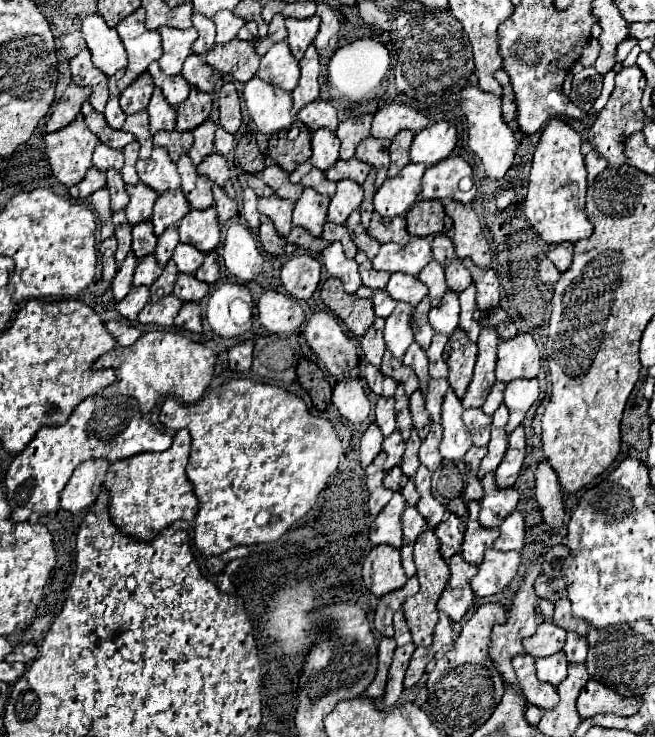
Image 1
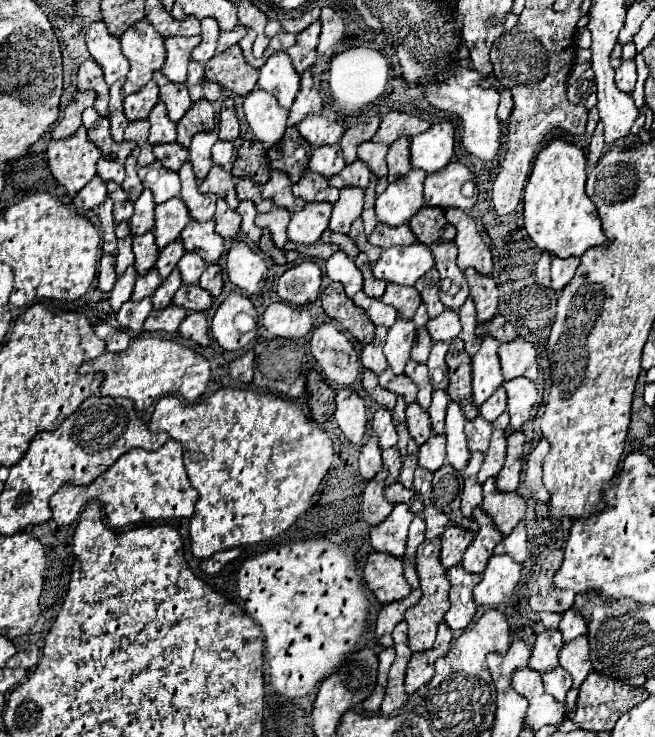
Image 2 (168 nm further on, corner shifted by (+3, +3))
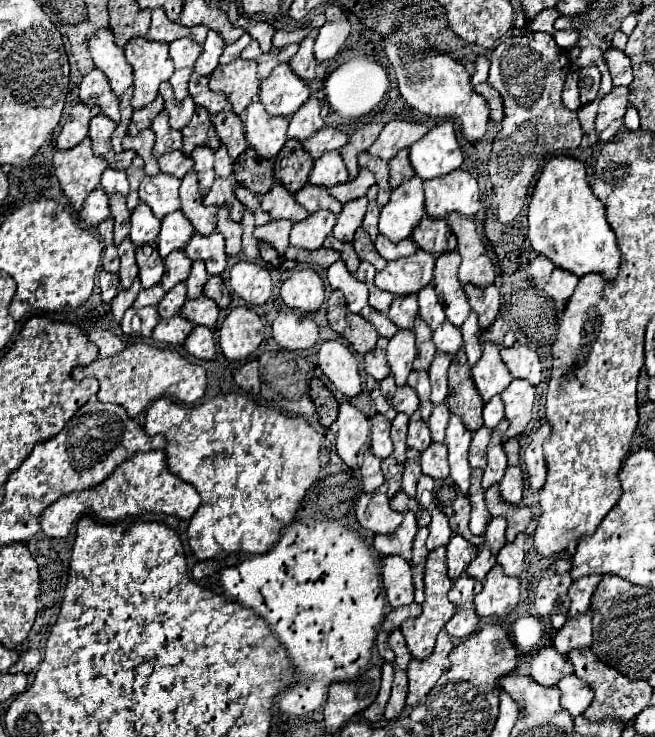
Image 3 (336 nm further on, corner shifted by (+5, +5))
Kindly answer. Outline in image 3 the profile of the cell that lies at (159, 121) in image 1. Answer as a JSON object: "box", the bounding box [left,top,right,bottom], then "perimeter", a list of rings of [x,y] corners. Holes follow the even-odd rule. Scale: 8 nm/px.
{"box":[150,110,182,156],"perimeter":[[[162,110],[154,118],[150,128],[156,134],[156,144],[154,144],[154,150],[152,150],[156,156],[162,156],[162,154],[166,154],[170,150],[182,150],[182,134],[180,134],[180,130],[172,130],[170,128],[166,110]]]}

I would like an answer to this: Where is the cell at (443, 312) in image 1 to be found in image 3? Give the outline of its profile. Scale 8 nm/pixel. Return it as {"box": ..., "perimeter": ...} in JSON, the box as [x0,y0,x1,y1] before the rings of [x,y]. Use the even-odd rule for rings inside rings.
{"box":[432,322,462,354],"perimeter":[[[442,322],[438,330],[434,330],[432,340],[436,344],[436,350],[456,354],[462,348],[462,334],[458,326],[452,326],[452,322]]]}

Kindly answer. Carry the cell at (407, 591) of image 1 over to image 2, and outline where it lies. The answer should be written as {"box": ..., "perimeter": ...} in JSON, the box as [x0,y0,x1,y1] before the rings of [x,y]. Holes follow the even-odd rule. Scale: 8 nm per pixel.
{"box":[376,590,422,648],"perimeter":[[[412,590],[412,594],[406,600],[398,600],[398,604],[386,604],[376,620],[376,636],[378,642],[388,648],[392,646],[392,630],[398,622],[404,620],[404,612],[412,606],[418,604],[418,600],[422,598],[422,590]]]}

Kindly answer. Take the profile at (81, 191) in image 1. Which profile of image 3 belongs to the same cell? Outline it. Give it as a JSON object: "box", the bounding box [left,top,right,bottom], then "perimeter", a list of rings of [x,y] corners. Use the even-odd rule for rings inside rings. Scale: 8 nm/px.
{"box":[78,188,110,226],"perimeter":[[[102,188],[92,190],[92,194],[88,194],[88,200],[84,200],[82,210],[78,212],[78,218],[84,220],[88,226],[98,226],[102,220],[106,220],[110,214],[108,208],[108,194],[104,194]]]}

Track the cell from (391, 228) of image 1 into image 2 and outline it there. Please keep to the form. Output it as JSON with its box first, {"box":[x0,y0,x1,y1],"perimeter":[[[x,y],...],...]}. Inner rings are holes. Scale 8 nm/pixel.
{"box":[368,224,416,250],"perimeter":[[[378,224],[374,228],[374,232],[368,236],[368,242],[374,246],[380,246],[382,250],[390,248],[390,246],[410,246],[416,242],[416,236],[412,234],[412,230],[408,226],[402,228],[384,228],[382,224]]]}

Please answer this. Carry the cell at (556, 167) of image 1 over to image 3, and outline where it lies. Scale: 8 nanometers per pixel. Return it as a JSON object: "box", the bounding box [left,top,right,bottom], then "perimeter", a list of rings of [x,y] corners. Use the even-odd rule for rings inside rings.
{"box":[528,156,620,280],"perimeter":[[[554,156],[540,170],[528,204],[528,240],[538,254],[544,254],[558,268],[570,270],[576,276],[584,276],[588,272],[600,272],[608,280],[616,278],[620,266],[620,248],[616,236],[606,222],[604,204],[598,202],[598,198],[592,194],[588,186],[584,164],[572,156]]]}

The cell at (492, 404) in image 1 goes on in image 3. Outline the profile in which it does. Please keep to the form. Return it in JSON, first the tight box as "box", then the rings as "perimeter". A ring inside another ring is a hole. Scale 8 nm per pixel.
{"box":[484,396,504,428],"perimeter":[[[494,396],[492,400],[488,400],[484,404],[484,426],[486,428],[496,428],[498,422],[504,418],[504,406],[502,406],[502,398]]]}

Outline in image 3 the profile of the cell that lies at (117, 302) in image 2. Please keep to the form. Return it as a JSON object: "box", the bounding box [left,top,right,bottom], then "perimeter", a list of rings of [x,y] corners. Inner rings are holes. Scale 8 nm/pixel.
{"box":[110,278,142,322],"perimeter":[[[136,278],[136,282],[134,282],[128,290],[120,290],[120,292],[116,294],[116,298],[114,298],[112,304],[110,304],[110,308],[112,308],[112,316],[116,318],[116,322],[120,322],[122,316],[124,316],[124,310],[132,306],[132,302],[136,300],[140,288],[142,288],[142,286],[140,286],[140,280]]]}

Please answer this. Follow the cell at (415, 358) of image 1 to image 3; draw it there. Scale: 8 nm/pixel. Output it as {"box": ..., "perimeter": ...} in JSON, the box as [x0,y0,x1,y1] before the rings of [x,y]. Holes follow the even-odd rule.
{"box":[408,370,432,420],"perimeter":[[[412,370],[412,374],[408,376],[408,386],[412,386],[412,388],[418,392],[422,420],[428,420],[428,416],[430,416],[430,412],[432,412],[432,402],[430,402],[430,380],[428,380],[428,372],[426,372],[426,370]]]}

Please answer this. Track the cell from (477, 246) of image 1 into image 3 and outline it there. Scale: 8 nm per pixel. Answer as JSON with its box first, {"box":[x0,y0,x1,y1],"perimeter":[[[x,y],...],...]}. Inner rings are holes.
{"box":[448,214,494,286],"perimeter":[[[450,214],[448,226],[458,238],[458,254],[462,256],[462,264],[458,268],[458,280],[462,284],[472,282],[476,286],[488,286],[494,282],[494,266],[486,254],[486,248],[476,232],[474,220],[464,218],[462,214]]]}

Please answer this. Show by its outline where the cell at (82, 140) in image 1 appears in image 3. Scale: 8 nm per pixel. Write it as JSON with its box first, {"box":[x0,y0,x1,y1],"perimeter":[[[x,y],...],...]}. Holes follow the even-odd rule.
{"box":[54,138,108,210],"perimeter":[[[88,138],[72,150],[56,150],[54,154],[56,178],[76,210],[80,210],[88,192],[100,186],[100,174],[106,166],[108,162],[92,152]]]}

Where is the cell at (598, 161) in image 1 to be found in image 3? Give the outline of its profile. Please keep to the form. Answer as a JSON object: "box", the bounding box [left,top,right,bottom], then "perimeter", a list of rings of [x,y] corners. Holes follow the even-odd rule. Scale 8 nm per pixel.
{"box":[596,86,630,136],"perimeter":[[[618,86],[618,88],[612,88],[612,92],[600,100],[598,118],[596,118],[596,136],[600,136],[612,120],[616,120],[618,116],[624,116],[628,94],[630,94],[630,88]]]}

